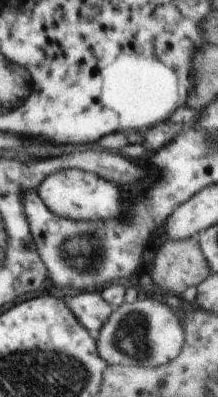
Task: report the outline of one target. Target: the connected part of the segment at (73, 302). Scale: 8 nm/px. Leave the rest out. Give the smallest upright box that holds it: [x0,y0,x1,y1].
[63,292,113,336]

